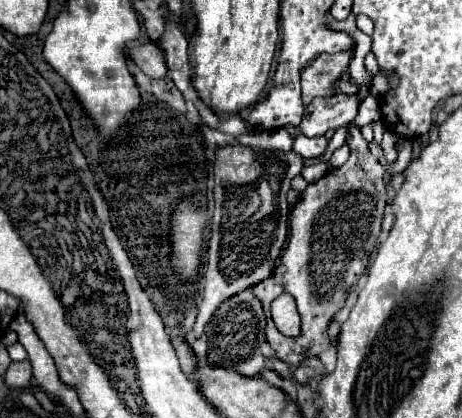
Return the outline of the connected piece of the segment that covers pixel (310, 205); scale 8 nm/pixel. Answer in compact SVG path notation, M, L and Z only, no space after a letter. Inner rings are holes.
M351 124L351 130L347 132L347 146L351 148L349 160L343 166L329 170L321 180L309 184L307 190L301 192L299 202L289 216L289 238L281 252L281 264L267 280L255 286L255 294L267 316L267 342L277 356L291 366L297 366L305 354L321 354L331 346L323 332L367 270L369 254L377 246L377 236L381 232L387 204L383 180L385 168L373 158L367 140L355 124ZM283 292L293 294L301 314L301 336L297 338L283 336L271 320L269 306Z

